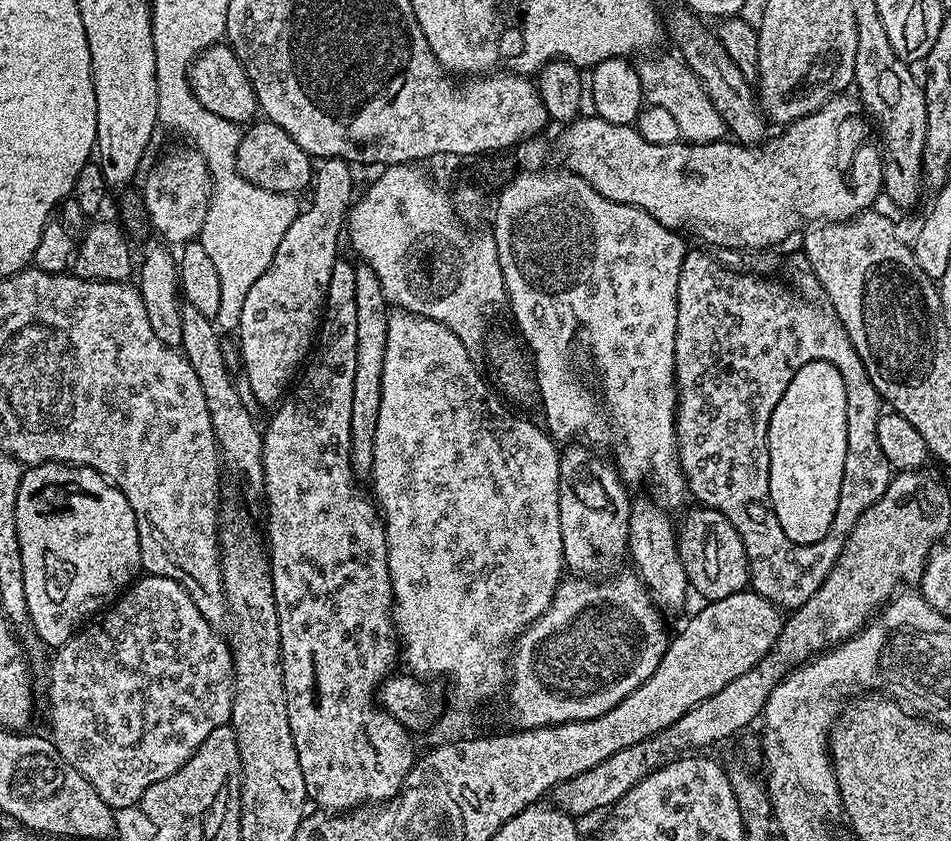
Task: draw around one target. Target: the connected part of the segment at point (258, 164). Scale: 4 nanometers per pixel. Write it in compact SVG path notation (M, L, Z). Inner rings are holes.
M267 118L257 119L243 129L238 146L238 170L246 182L258 186L267 192L287 192L300 194L314 180L314 160L308 155L282 126Z

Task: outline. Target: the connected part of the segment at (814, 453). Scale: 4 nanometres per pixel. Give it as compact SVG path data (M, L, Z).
M806 362L790 378L790 386L774 406L768 423L766 463L768 465L768 501L782 526L784 536L795 544L813 544L826 538L830 522L838 510L842 490L842 470L846 466L846 386L842 374L830 362Z

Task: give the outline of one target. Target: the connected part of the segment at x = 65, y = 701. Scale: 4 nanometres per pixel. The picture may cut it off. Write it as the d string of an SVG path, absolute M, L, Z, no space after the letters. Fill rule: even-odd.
M144 574L135 582L128 585L126 591L111 606L105 607L91 622L72 635L65 644L57 647L52 660L52 673L48 676L48 704L52 707L52 732L50 739L61 754L66 754L66 762L78 770L98 790L98 794L113 810L139 805L140 799L154 782L159 782L178 766L192 757L194 750L206 742L206 734L210 730L218 730L218 726L229 723L232 718L232 690L234 687L234 673L232 671L232 650L227 639L220 637L221 633L202 618L198 606L186 594L178 582L170 578L162 578L151 574Z

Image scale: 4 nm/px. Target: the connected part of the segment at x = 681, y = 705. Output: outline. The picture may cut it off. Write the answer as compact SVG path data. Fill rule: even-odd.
M745 590L738 594L730 594L730 598L709 600L703 605L701 612L696 612L684 624L684 629L677 636L673 635L668 642L668 649L662 654L654 674L642 682L618 706L606 710L598 718L575 720L569 724L551 724L548 728L519 729L528 736L528 780L532 784L540 784L544 780L544 788L548 793L554 786L598 766L598 762L606 762L618 750L626 750L662 730L666 730L682 714L686 714L694 706L706 702L710 694L718 694L722 686L730 686L734 678L742 678L746 670L750 670L758 661L776 645L776 639L782 627L782 612L775 604L762 598L756 592Z

